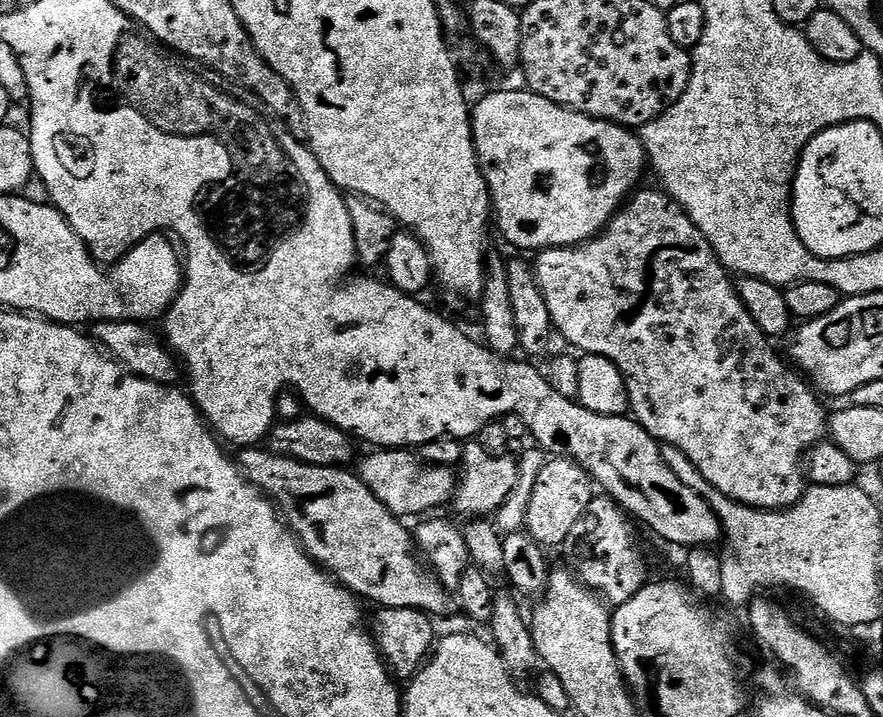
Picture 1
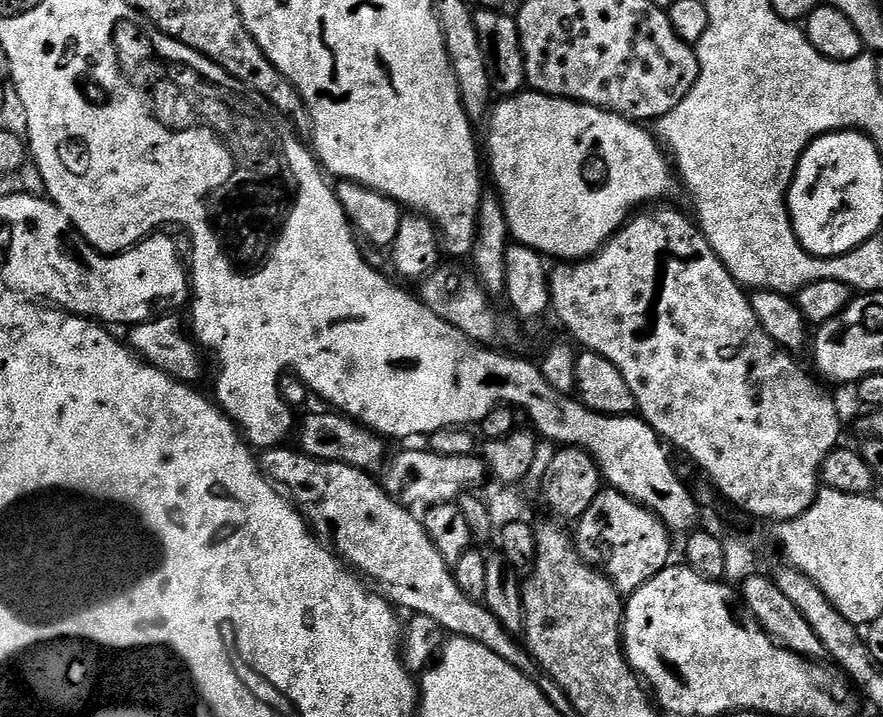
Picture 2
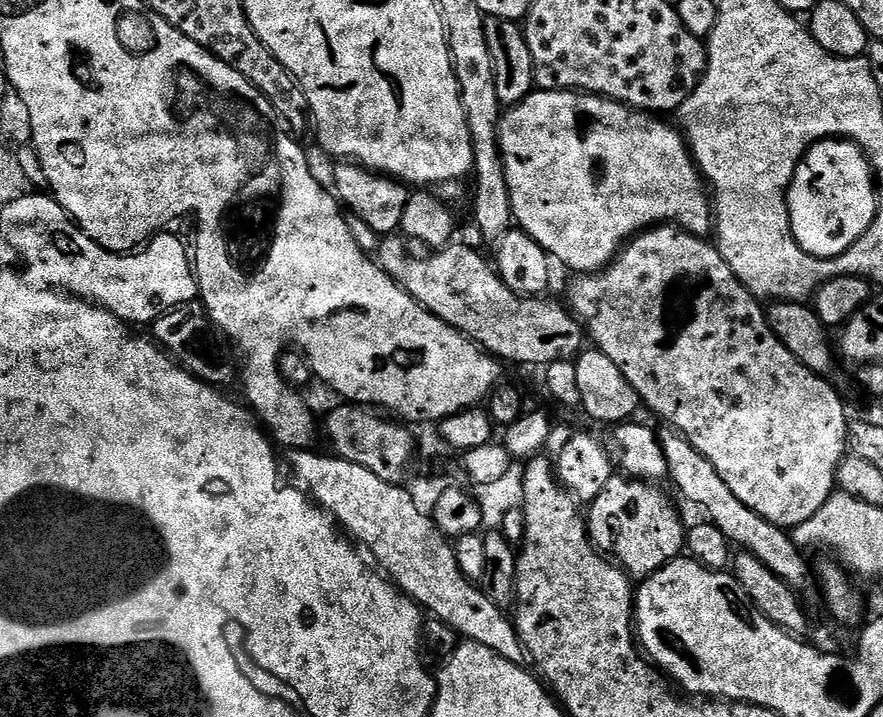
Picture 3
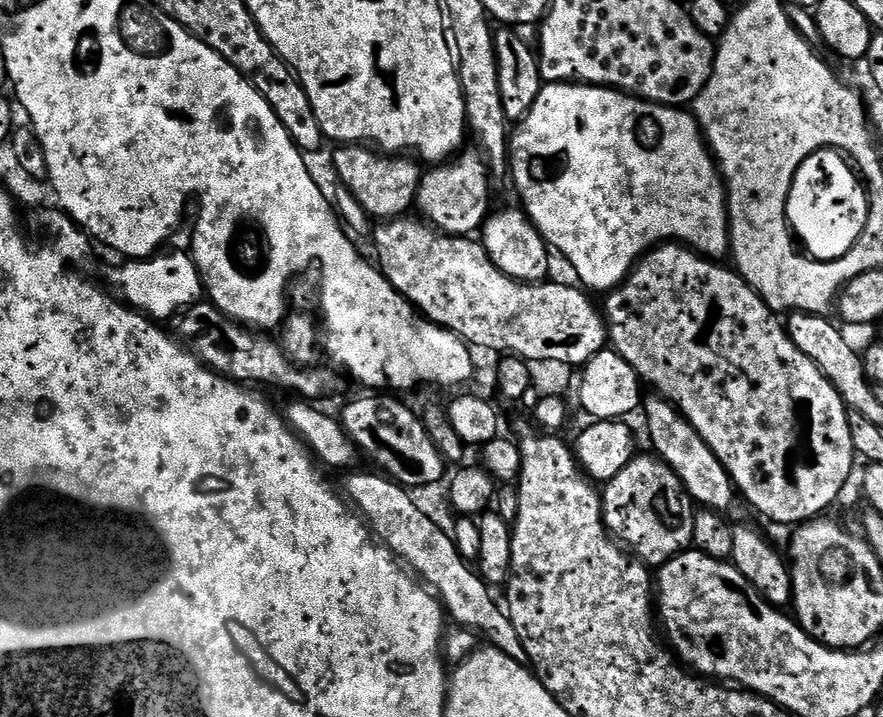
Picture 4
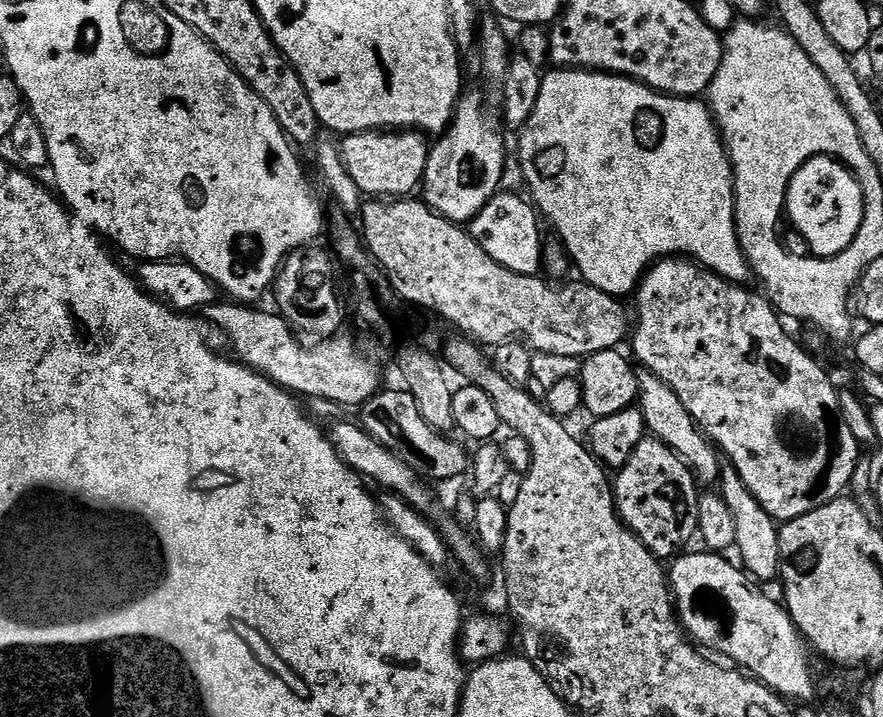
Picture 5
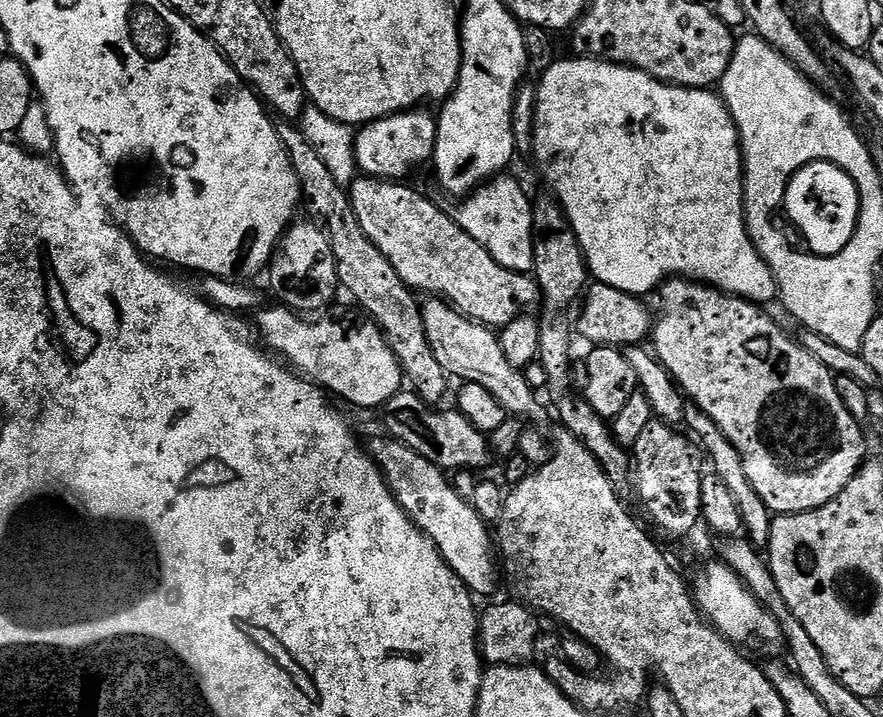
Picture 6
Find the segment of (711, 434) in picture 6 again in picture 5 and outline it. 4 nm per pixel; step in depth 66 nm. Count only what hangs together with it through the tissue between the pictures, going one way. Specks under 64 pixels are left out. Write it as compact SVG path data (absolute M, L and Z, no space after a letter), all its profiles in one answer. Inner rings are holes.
M730 462L720 465L718 495L726 502L726 506L730 506L730 514L734 514L735 551L740 552L739 563L743 571L756 582L775 581L780 574L780 528L771 514L760 505L758 498L754 498L754 494L746 486L746 482L742 482L738 470Z

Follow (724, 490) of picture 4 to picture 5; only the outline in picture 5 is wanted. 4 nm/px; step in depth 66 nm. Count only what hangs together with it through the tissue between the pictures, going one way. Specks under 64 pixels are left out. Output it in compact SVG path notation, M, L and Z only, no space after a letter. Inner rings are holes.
M641 367L637 371L636 391L638 393L638 407L642 410L645 429L655 439L670 446L670 450L674 450L674 454L683 458L684 463L687 464L701 485L715 485L720 478L721 457L708 437L696 427L690 410L686 410L686 406L682 406L682 398L678 398L678 394L674 394L674 390L670 390L670 386L666 386L666 382L662 382L662 378L655 376L646 367Z

